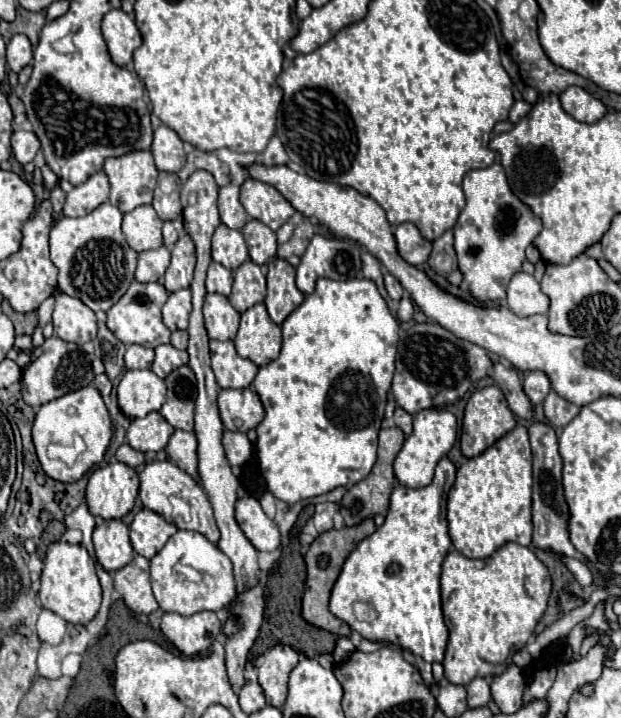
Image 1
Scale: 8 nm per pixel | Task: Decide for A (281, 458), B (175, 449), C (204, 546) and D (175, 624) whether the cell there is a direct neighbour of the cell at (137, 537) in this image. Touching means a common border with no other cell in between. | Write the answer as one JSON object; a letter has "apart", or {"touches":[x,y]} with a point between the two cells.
{"A":"apart","B":"apart","C":{"touches":[163,545]},"D":"apart"}

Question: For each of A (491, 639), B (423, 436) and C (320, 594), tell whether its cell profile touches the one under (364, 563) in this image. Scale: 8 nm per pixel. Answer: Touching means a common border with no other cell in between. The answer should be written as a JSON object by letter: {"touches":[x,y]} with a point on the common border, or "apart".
{"A":{"touches":[441,605]},"B":{"touches":[426,484]},"C":{"touches":[337,579]}}

